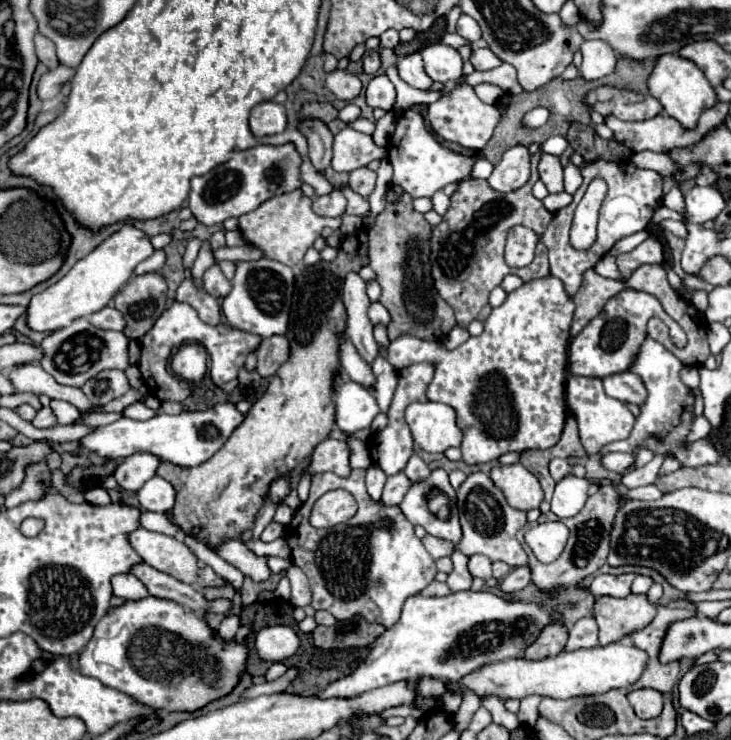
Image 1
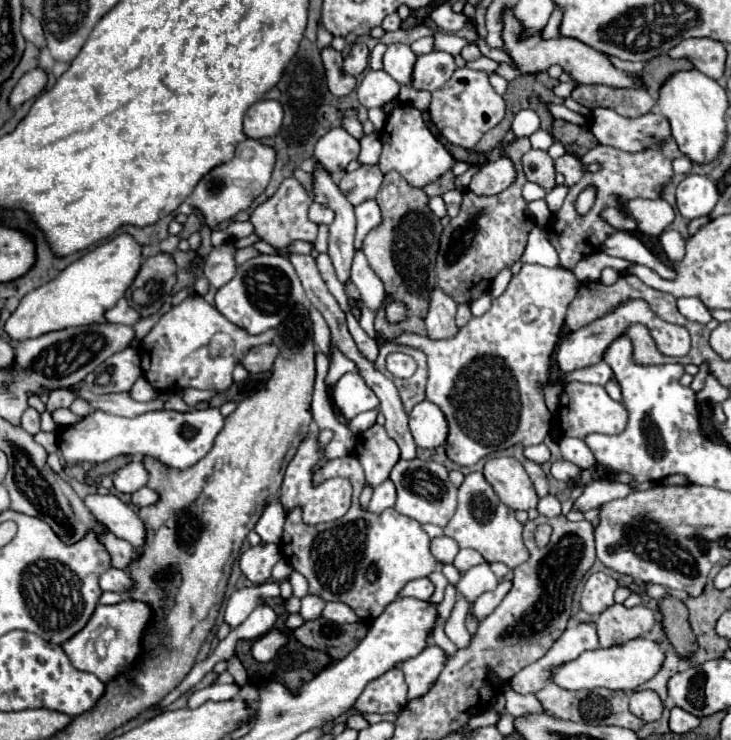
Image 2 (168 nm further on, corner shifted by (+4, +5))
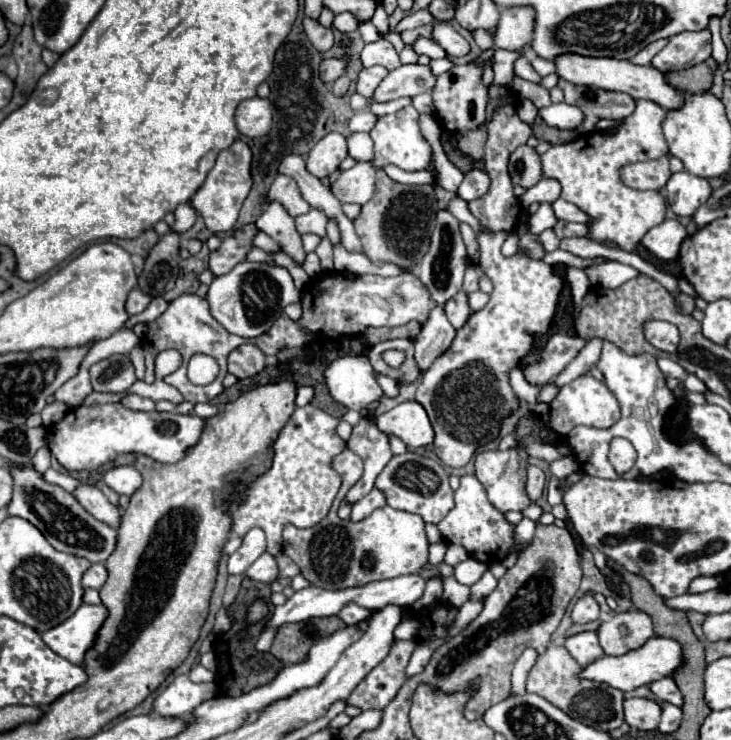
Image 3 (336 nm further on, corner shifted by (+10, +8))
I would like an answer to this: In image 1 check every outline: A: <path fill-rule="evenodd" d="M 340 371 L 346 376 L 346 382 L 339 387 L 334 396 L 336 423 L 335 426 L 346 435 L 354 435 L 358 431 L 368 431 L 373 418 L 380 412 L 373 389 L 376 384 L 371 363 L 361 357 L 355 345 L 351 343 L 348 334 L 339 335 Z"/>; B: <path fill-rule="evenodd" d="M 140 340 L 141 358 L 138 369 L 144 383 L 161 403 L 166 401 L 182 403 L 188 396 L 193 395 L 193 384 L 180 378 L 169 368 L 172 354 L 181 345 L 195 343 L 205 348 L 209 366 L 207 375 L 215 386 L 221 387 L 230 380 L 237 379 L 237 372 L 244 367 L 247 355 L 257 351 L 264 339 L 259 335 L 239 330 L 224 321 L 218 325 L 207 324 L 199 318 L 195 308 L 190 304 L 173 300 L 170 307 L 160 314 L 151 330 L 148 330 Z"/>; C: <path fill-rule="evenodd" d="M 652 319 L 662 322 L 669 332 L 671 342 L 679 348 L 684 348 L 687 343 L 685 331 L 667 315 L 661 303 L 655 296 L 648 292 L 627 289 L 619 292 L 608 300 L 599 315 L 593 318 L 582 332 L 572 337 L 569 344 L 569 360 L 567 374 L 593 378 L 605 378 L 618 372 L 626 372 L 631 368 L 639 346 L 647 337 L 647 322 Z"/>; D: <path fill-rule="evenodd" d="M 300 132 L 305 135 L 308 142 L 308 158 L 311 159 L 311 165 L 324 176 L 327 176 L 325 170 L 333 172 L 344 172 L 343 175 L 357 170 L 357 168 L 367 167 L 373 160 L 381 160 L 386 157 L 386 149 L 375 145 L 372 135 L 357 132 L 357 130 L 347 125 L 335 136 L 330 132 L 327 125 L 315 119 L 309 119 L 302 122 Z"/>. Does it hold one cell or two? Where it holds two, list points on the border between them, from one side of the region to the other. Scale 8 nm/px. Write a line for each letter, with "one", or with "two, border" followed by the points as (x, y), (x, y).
A: two, border (346, 379), (356, 381), (372, 390)
B: one
C: one
D: two, border (334, 136), (329, 164), (331, 169)

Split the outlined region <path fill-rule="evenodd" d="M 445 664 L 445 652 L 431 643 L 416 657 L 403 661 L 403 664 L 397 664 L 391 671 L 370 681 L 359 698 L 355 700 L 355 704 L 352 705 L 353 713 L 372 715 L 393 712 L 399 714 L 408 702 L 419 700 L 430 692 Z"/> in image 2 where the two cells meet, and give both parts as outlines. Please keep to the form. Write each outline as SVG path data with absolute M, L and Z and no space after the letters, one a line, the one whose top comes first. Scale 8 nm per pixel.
M432 643L416 657L403 661L401 669L408 686L407 701L419 700L430 692L445 664L445 652Z
M401 664L387 671L378 679L370 681L359 698L352 705L353 713L384 714L398 713L408 704L408 686L404 679Z

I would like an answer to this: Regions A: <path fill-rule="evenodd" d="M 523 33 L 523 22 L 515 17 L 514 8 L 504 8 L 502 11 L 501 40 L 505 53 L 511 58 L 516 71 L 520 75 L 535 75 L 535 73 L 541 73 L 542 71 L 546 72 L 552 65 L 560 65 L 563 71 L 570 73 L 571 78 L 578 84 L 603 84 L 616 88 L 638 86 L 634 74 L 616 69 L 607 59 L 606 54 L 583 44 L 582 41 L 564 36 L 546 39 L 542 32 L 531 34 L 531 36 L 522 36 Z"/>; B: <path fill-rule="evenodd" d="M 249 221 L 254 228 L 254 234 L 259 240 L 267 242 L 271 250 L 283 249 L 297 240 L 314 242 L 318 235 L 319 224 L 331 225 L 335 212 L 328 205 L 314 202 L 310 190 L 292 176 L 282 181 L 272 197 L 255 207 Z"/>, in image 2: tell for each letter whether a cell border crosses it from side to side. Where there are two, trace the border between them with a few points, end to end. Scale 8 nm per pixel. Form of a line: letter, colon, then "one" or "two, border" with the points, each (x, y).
A: one
B: two, border (313, 201), (309, 205), (307, 216), (317, 226)

